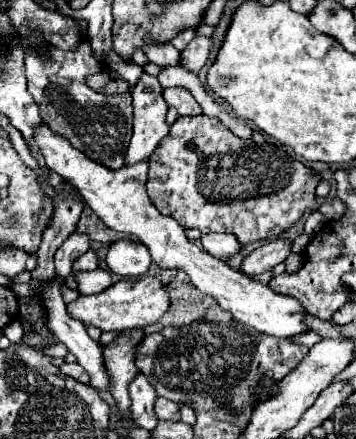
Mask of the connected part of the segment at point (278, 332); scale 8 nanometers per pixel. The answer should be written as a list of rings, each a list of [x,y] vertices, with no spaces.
[[[40,126],[36,130],[36,144],[40,146],[48,168],[56,174],[60,174],[64,180],[72,182],[72,186],[78,188],[86,204],[94,210],[94,214],[112,230],[124,232],[130,236],[136,236],[152,254],[152,260],[160,268],[178,268],[184,270],[190,278],[190,282],[204,294],[210,294],[216,298],[216,302],[230,310],[234,320],[256,328],[262,334],[278,336],[278,338],[294,338],[298,334],[306,334],[308,326],[304,324],[304,318],[308,316],[306,308],[300,300],[292,296],[284,296],[274,292],[270,286],[242,276],[238,270],[228,268],[222,260],[210,256],[208,252],[194,246],[186,234],[184,228],[174,220],[156,210],[152,200],[146,194],[146,178],[148,178],[148,158],[144,162],[136,162],[132,166],[120,168],[120,170],[108,170],[90,158],[84,158],[80,150],[72,148],[66,138],[60,138],[48,130],[48,126]]]

